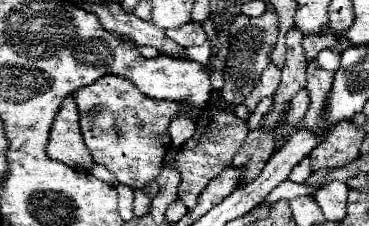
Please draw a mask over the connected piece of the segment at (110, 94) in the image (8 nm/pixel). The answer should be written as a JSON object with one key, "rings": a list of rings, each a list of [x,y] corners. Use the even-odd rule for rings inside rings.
{"rings":[[[112,74],[98,78],[92,86],[80,88],[74,98],[80,110],[80,132],[94,162],[106,166],[116,174],[120,184],[126,184],[132,190],[142,190],[160,174],[164,156],[170,150],[168,126],[172,118],[182,110],[194,120],[200,114],[200,108],[186,100],[152,100],[126,78],[116,78]]]}

